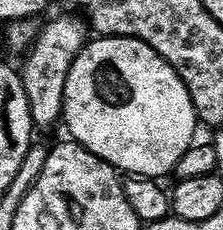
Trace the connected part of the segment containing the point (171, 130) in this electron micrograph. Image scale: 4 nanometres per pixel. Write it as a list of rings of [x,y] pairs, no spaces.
[[[97,36],[86,41],[81,50],[75,56],[75,60],[71,64],[71,68],[67,72],[67,84],[65,85],[65,108],[63,111],[64,125],[69,125],[68,137],[72,141],[78,142],[80,146],[86,146],[95,156],[99,156],[104,162],[108,162],[110,166],[118,171],[124,172],[129,176],[140,176],[145,179],[161,180],[164,174],[172,175],[179,164],[179,156],[183,156],[183,152],[187,152],[187,148],[193,145],[197,126],[199,127],[199,119],[191,96],[187,92],[187,88],[183,84],[183,80],[171,68],[171,64],[167,64],[160,56],[155,53],[146,42],[140,42],[137,38],[118,38],[116,36]]]

